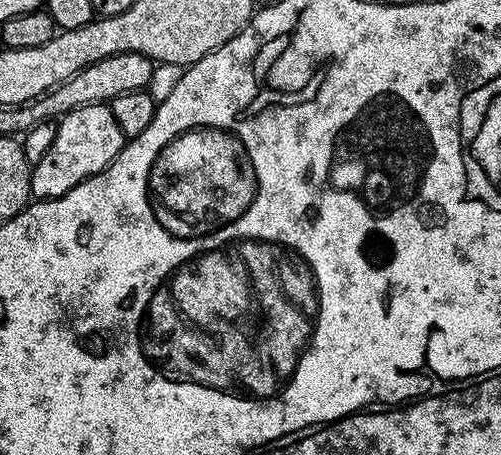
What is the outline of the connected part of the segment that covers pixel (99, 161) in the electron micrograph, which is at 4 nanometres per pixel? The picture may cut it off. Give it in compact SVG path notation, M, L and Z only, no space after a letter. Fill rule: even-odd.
M94 102L91 105L75 108L74 111L60 116L58 123L61 124L58 125L57 132L54 133L53 140L49 143L49 148L42 153L41 160L38 163L36 160L31 167L29 190L32 198L37 201L63 197L63 193L75 189L75 185L95 177L95 173L107 169L107 165L113 163L127 142L125 135L119 129L119 124L115 121L115 113L111 113L108 102Z

